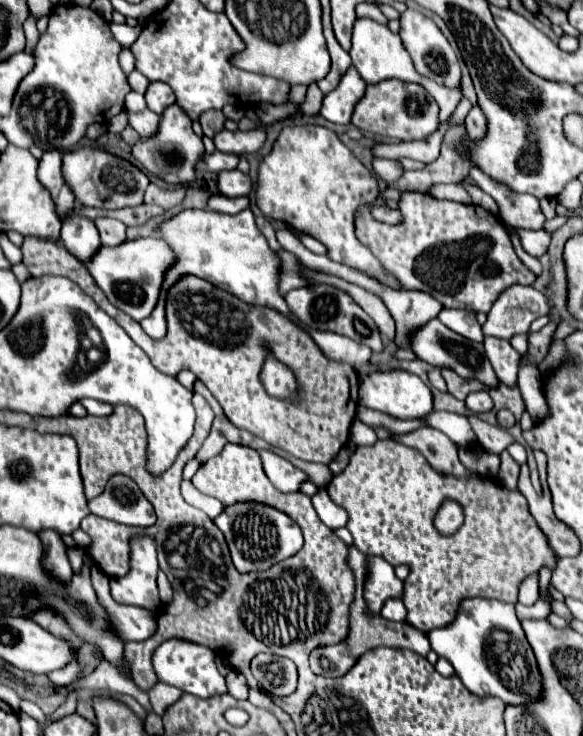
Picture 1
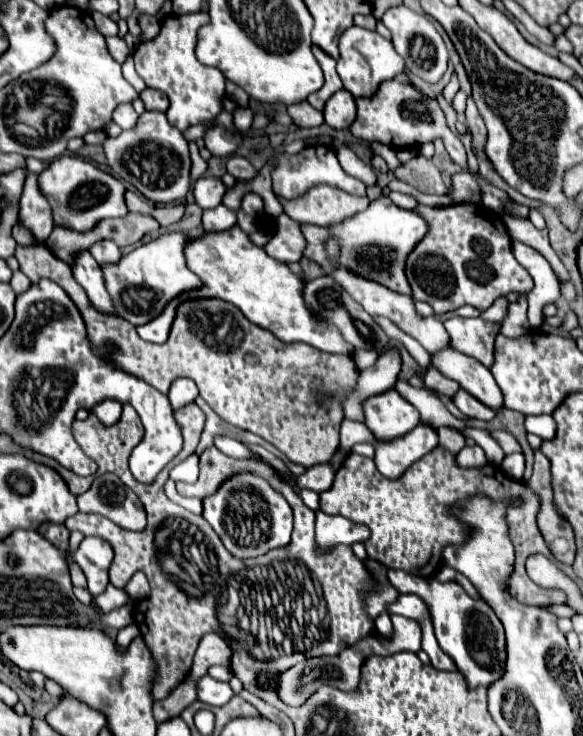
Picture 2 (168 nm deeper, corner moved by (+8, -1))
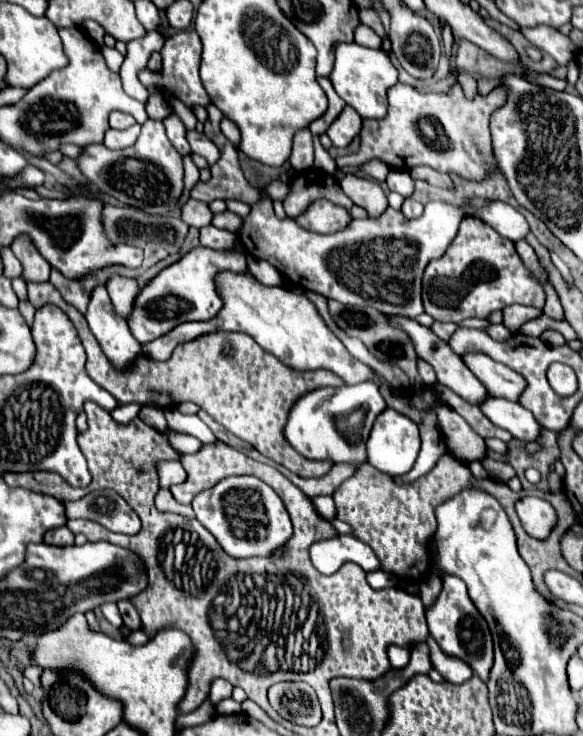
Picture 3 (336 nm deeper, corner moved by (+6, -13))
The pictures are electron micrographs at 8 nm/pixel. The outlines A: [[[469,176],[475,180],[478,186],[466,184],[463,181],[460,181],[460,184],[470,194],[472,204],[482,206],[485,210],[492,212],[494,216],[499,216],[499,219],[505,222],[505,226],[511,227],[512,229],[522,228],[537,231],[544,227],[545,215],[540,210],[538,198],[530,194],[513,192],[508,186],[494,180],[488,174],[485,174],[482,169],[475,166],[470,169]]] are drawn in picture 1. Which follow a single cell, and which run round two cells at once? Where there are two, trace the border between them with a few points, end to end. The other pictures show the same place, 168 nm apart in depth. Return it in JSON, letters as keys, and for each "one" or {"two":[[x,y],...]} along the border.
{"A":{"two":[[478,186],[495,201],[499,215]]}}

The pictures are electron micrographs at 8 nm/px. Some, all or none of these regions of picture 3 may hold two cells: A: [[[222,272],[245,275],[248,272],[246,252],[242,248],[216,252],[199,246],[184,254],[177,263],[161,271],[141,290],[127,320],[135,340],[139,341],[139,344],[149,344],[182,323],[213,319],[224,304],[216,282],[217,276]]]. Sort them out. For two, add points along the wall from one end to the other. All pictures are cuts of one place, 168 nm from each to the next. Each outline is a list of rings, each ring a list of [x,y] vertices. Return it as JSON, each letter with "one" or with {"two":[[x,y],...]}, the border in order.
{"A":"one"}

